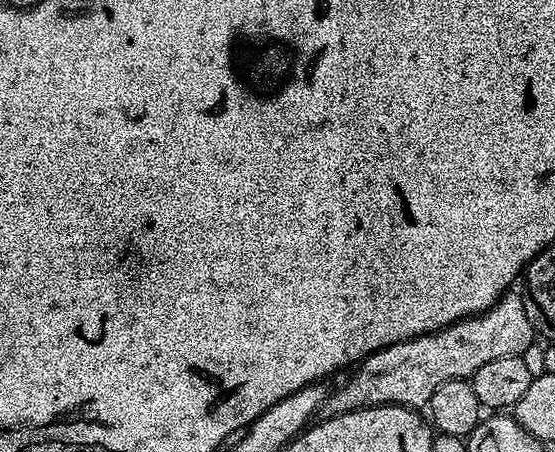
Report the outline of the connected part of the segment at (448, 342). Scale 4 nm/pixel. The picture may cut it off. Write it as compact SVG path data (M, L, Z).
M514 295L503 296L498 303L478 316L467 316L465 320L449 324L439 332L396 342L367 356L349 373L351 376L335 392L333 389L327 395L320 409L321 415L326 418L343 416L361 408L389 404L422 410L429 405L440 382L473 377L474 372L487 362L492 362L492 358L526 354L530 343L536 340L536 333L528 318L525 299L521 295Z

